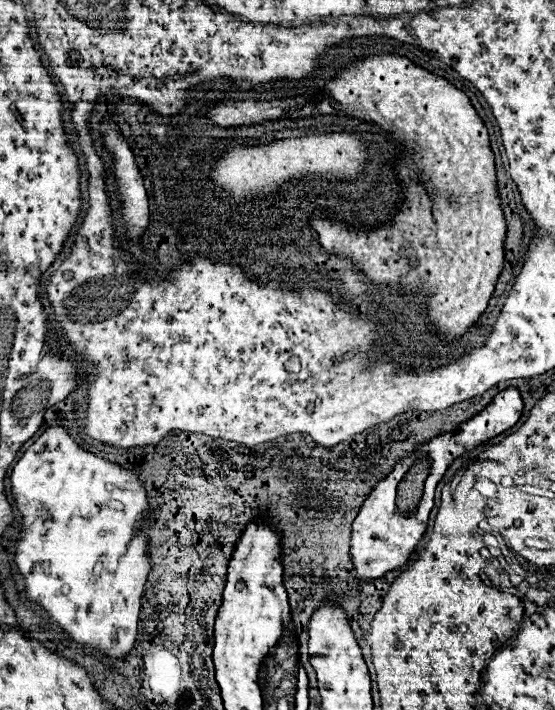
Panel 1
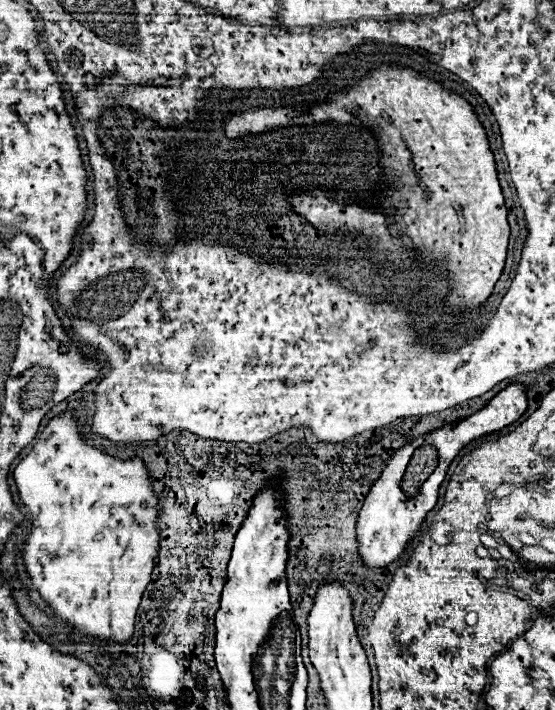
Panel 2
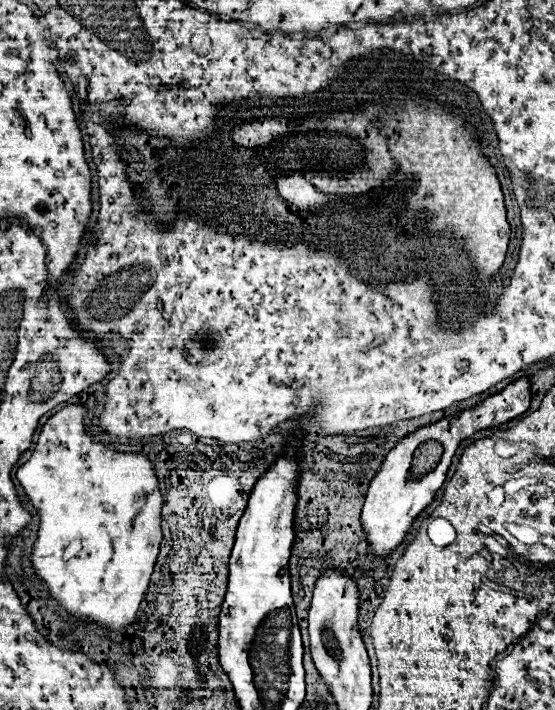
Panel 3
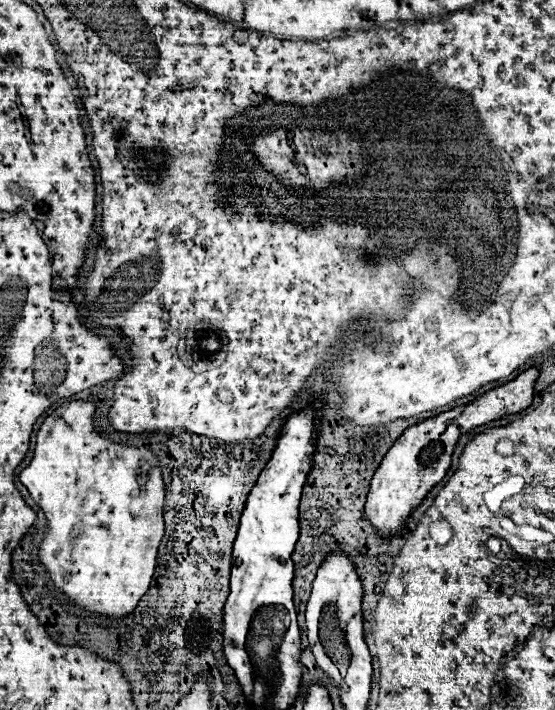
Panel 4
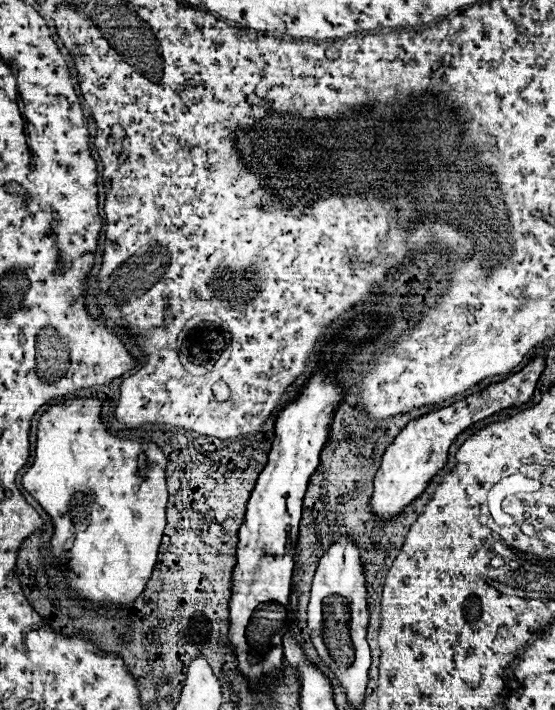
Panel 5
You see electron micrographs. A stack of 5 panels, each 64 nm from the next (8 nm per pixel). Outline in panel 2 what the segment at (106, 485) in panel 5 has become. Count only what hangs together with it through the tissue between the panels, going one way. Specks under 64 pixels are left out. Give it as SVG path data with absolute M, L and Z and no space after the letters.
M62 412L58 416L54 416L48 426L44 428L44 432L40 434L38 442L34 444L32 452L14 468L14 480L20 492L20 500L22 504L26 504L30 508L32 514L32 534L28 536L26 548L24 548L24 564L28 574L32 576L32 584L34 588L40 592L40 596L54 608L56 616L62 618L64 622L70 622L74 628L78 628L82 634L88 636L98 636L104 640L116 640L120 644L124 644L126 640L132 638L134 632L134 624L136 624L136 612L142 600L142 594L150 582L150 574L154 568L154 560L158 554L158 540L160 540L160 530L156 524L158 518L158 506L160 500L152 488L152 478L148 474L148 468L144 464L144 460L140 458L128 458L128 460L120 460L114 458L98 448L92 448L90 444L86 444L86 440L78 434L78 418L72 412Z

